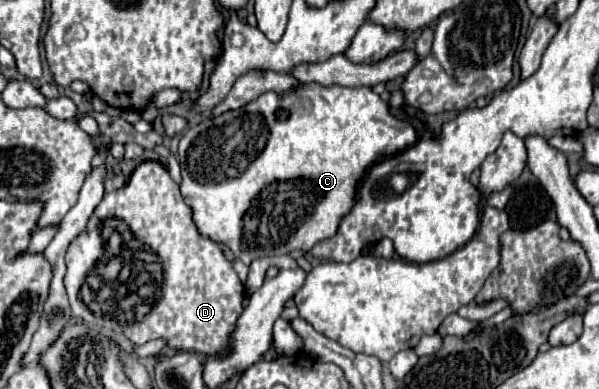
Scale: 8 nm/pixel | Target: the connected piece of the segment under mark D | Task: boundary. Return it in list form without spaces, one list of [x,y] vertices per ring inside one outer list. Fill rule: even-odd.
[[[143,162],[139,164],[131,180],[101,200],[101,204],[91,214],[87,228],[69,244],[67,250],[67,274],[65,274],[65,290],[69,296],[69,306],[75,318],[83,318],[85,322],[93,324],[99,318],[103,324],[101,328],[109,328],[113,332],[123,332],[133,344],[145,344],[155,338],[165,338],[167,344],[175,350],[193,350],[197,354],[213,354],[227,346],[227,336],[233,330],[245,298],[245,286],[239,280],[237,272],[233,270],[231,262],[221,256],[221,248],[207,238],[197,234],[197,228],[191,220],[191,210],[185,206],[177,184],[169,176],[167,168],[159,162]],[[107,218],[121,218],[133,232],[133,236],[149,246],[163,264],[163,286],[159,288],[159,298],[153,300],[149,312],[143,314],[145,318],[145,332],[143,322],[137,324],[131,316],[137,312],[127,312],[123,320],[115,320],[113,316],[101,314],[95,316],[89,312],[89,306],[81,300],[81,286],[87,274],[93,270],[93,264],[103,254],[103,238],[101,226]]]

